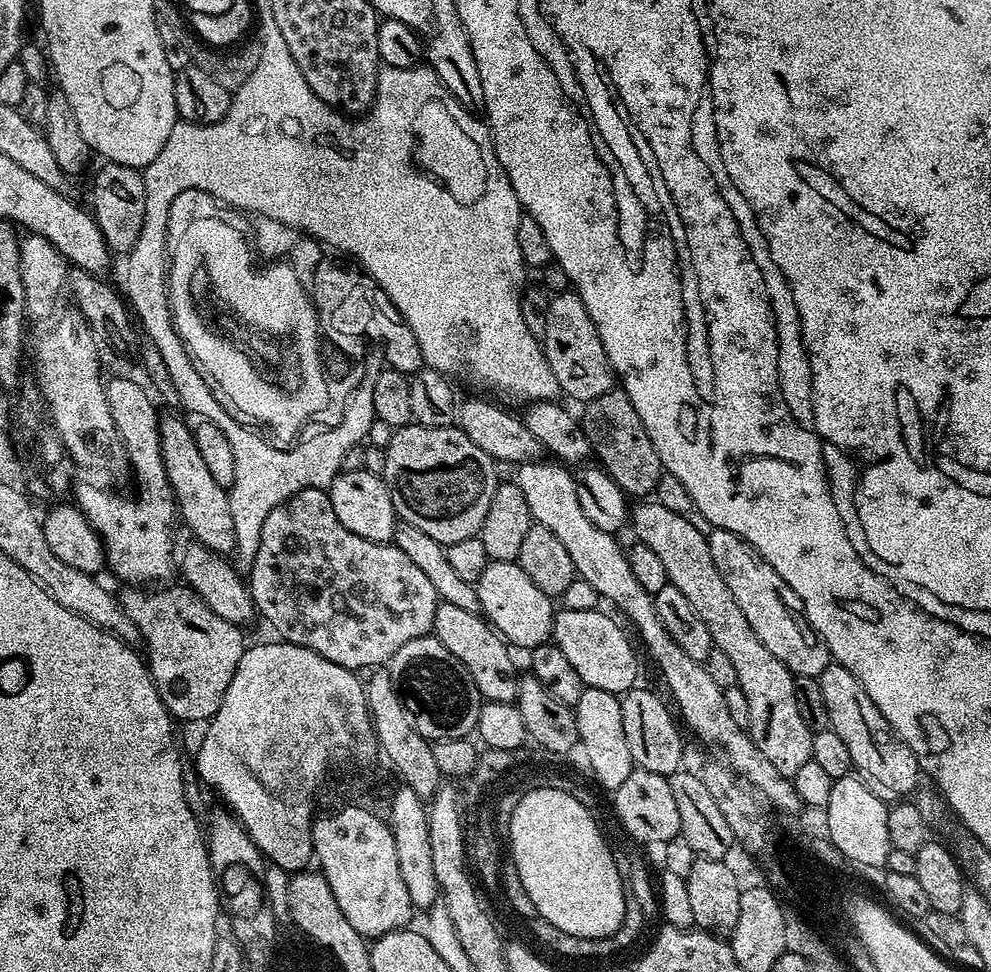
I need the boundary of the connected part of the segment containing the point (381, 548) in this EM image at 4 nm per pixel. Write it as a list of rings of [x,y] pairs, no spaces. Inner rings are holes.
[[[322,488],[302,490],[291,496],[289,500],[284,500],[274,510],[270,510],[270,518],[262,522],[262,538],[258,542],[258,554],[252,563],[252,571],[247,573],[246,583],[248,591],[252,594],[252,603],[255,604],[257,613],[268,619],[269,626],[280,635],[277,637],[281,641],[297,644],[306,650],[314,650],[322,658],[353,670],[387,665],[394,653],[402,650],[402,646],[406,646],[406,642],[429,635],[438,603],[434,586],[426,579],[426,574],[422,574],[422,570],[418,570],[418,566],[414,566],[414,562],[410,562],[410,558],[406,558],[406,554],[402,554],[402,550],[398,550],[395,544],[367,541],[366,538],[359,537],[358,534],[351,533],[345,526],[342,526],[342,522],[334,514],[329,493]]]

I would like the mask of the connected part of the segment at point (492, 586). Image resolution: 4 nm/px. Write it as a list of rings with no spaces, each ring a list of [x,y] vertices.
[[[491,561],[486,566],[486,570],[482,570],[482,578],[478,578],[474,587],[484,619],[504,637],[509,645],[517,649],[520,647],[531,650],[539,644],[549,643],[554,615],[553,597],[542,594],[542,590],[538,590],[534,582],[530,582],[526,570],[522,570],[519,562]]]

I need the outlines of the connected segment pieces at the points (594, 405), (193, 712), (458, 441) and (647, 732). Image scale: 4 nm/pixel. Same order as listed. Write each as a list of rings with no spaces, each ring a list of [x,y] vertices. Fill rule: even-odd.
[[[613,386],[606,394],[598,394],[598,398],[587,401],[584,404],[582,423],[584,436],[590,442],[592,456],[598,461],[599,467],[603,468],[629,497],[651,497],[658,486],[658,478],[662,471],[658,450],[654,450],[654,442],[650,442],[650,434],[646,434],[646,426],[642,426],[642,418],[638,418],[638,410],[634,410],[634,402],[630,402],[623,388]]]
[[[132,586],[127,590],[128,592],[119,593],[118,599],[120,605],[126,610],[126,614],[130,618],[130,622],[134,622],[136,629],[140,631],[140,639],[146,645],[148,643],[148,652],[146,651],[146,663],[148,665],[148,673],[152,675],[153,680],[156,681],[156,689],[162,698],[162,702],[166,706],[169,716],[180,720],[201,720],[207,722],[212,719],[212,716],[218,710],[218,706],[222,706],[222,698],[226,694],[226,686],[230,686],[230,678],[234,678],[234,670],[238,670],[238,662],[242,658],[246,647],[244,636],[237,625],[226,622],[226,618],[218,618],[218,614],[214,614],[214,610],[210,610],[210,606],[206,606],[206,602],[202,602],[202,598],[197,592],[192,591],[187,586],[179,586],[180,588],[164,588],[168,586],[156,586],[151,590],[145,590],[140,586]]]
[[[413,422],[393,431],[390,446],[384,449],[384,453],[386,470],[382,477],[389,490],[393,510],[400,520],[410,522],[410,526],[418,526],[418,530],[430,534],[430,538],[445,546],[462,542],[462,538],[470,538],[479,533],[486,518],[486,510],[490,510],[490,498],[494,498],[498,464],[485,452],[478,450],[478,446],[470,442],[468,435],[459,426],[428,428],[425,424]]]
[[[640,687],[630,688],[621,697],[622,724],[626,733],[626,742],[633,763],[637,767],[668,778],[681,769],[686,746],[674,724],[669,705],[666,702],[665,705],[652,691]]]

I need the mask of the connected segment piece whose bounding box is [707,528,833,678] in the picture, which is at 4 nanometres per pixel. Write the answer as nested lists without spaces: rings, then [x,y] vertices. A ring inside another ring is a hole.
[[[712,528],[707,538],[714,566],[718,566],[718,574],[722,574],[722,582],[726,582],[730,594],[734,594],[734,602],[738,602],[746,622],[750,622],[754,634],[758,634],[762,646],[766,646],[766,650],[770,650],[770,654],[774,654],[782,666],[789,668],[793,676],[819,678],[833,659],[826,642],[810,626],[802,598],[798,598],[798,594],[786,586],[782,574],[778,574],[778,570],[774,570],[774,566],[762,558],[758,549],[738,534]]]

